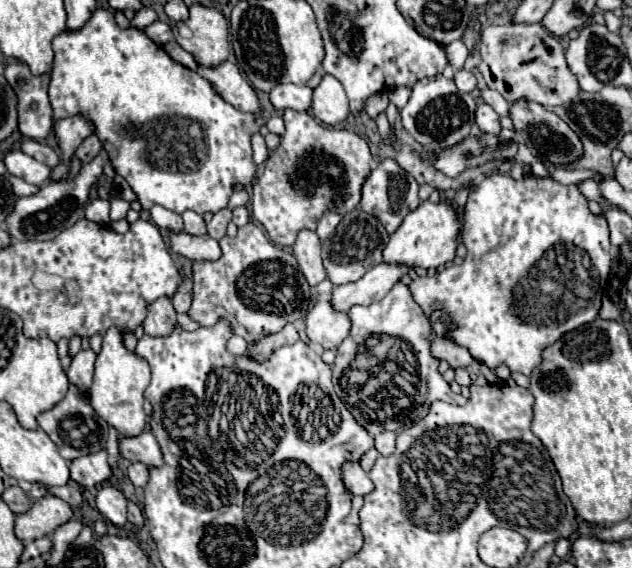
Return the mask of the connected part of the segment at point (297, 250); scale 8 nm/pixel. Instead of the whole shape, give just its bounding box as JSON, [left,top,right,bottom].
[293,230,325,284]

